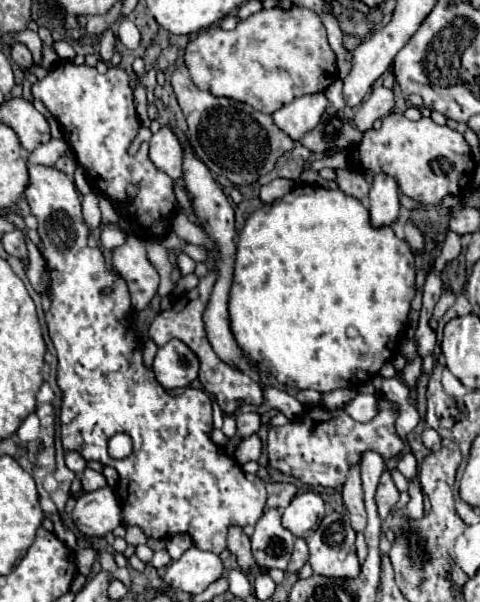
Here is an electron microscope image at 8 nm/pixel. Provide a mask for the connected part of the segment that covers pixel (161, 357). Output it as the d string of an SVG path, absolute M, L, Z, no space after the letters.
M172 339L158 347L152 369L164 389L188 387L198 377L198 357L182 341Z

